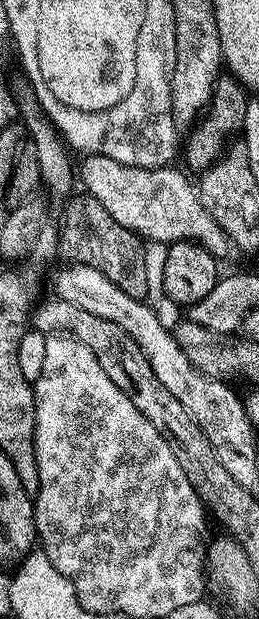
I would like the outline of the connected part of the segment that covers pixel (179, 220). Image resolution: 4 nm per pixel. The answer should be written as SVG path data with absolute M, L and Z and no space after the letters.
M86 155L83 160L82 169L80 165L80 183L81 186L82 183L86 186L83 187L85 194L96 197L96 201L100 201L100 205L104 205L104 209L108 209L108 213L112 213L112 217L116 217L116 221L120 221L120 225L124 225L124 229L134 232L135 235L143 237L145 240L163 245L183 241L200 243L208 248L219 261L225 261L236 255L233 241L228 237L228 233L224 233L224 229L220 229L216 217L212 217L212 213L208 213L208 209L204 209L198 196L195 180L193 178L190 180L191 176L185 170L177 171L177 166L174 165L133 167L124 165L120 161L112 161L112 157L103 155Z

